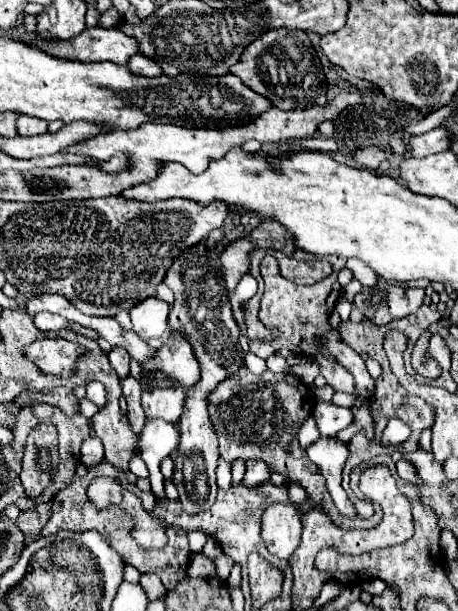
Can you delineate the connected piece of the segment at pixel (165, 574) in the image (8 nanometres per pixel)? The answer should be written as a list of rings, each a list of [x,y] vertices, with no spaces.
[[[74,477],[72,483],[62,489],[54,499],[52,499],[52,515],[48,519],[48,523],[42,527],[42,535],[48,537],[48,535],[54,535],[56,531],[60,529],[66,529],[66,531],[78,531],[82,533],[84,529],[94,529],[98,531],[102,537],[106,537],[106,541],[120,553],[122,561],[126,565],[132,565],[136,567],[140,573],[156,573],[164,587],[166,589],[174,589],[184,577],[186,577],[186,569],[192,561],[192,551],[188,547],[188,537],[186,537],[186,531],[184,529],[176,529],[176,527],[170,527],[168,529],[168,545],[164,549],[156,549],[156,551],[150,551],[150,549],[144,549],[140,547],[134,537],[130,535],[130,529],[132,529],[132,523],[128,519],[128,515],[124,513],[118,513],[114,509],[96,509],[94,505],[90,505],[88,497],[86,497],[86,489],[88,489],[90,481],[88,477]]]

